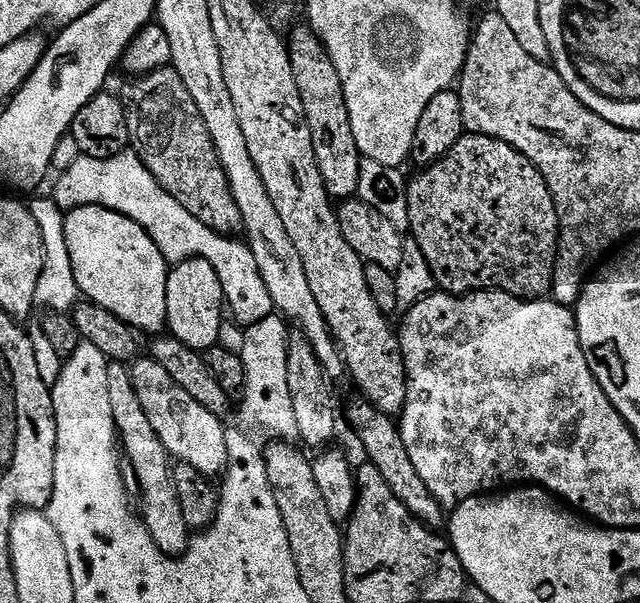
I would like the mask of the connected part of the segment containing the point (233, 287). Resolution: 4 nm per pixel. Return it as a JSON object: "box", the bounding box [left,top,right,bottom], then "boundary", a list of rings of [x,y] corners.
{"box":[30,150,275,327],"boundary":[[[125,150],[119,152],[114,158],[92,159],[89,156],[81,156],[70,166],[67,171],[59,175],[60,179],[54,190],[54,200],[62,208],[59,208],[52,200],[31,201],[30,207],[34,214],[34,222],[38,222],[38,230],[44,239],[44,265],[42,274],[38,278],[38,290],[36,296],[39,307],[48,312],[71,313],[77,304],[81,303],[82,293],[78,282],[74,278],[74,266],[70,262],[70,250],[66,250],[66,234],[64,233],[64,217],[66,212],[73,208],[81,208],[84,205],[98,205],[102,208],[114,210],[123,216],[137,222],[154,240],[158,250],[170,266],[181,264],[181,262],[191,259],[202,259],[210,262],[214,267],[214,272],[222,285],[225,303],[229,308],[233,321],[239,327],[248,327],[260,322],[263,318],[273,315],[275,308],[270,290],[266,290],[266,284],[262,281],[262,276],[258,274],[258,266],[254,259],[253,252],[248,248],[247,243],[241,239],[224,236],[219,232],[210,230],[204,223],[199,222],[173,195],[162,190],[160,183],[145,168],[145,164],[138,158],[136,152]]]}

